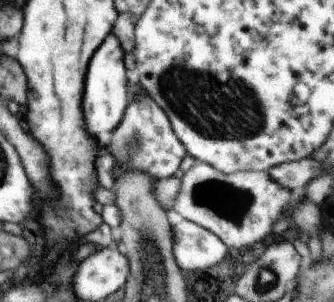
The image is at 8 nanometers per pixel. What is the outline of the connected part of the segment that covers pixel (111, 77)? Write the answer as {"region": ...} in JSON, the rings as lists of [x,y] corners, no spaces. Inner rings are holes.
{"region":[[[110,34],[88,62],[83,100],[81,101],[81,114],[86,122],[85,130],[88,130],[88,134],[92,138],[98,138],[98,142],[105,141],[112,136],[114,130],[120,125],[129,104],[127,88],[129,78],[133,75],[126,69],[124,53],[124,48],[120,46],[118,38],[114,34]]]}

